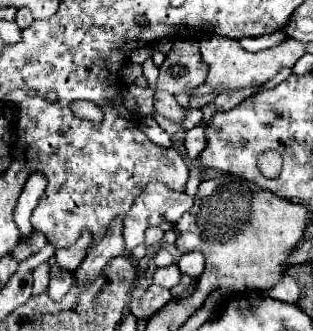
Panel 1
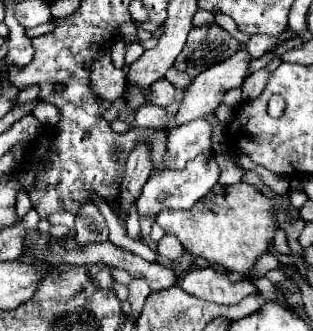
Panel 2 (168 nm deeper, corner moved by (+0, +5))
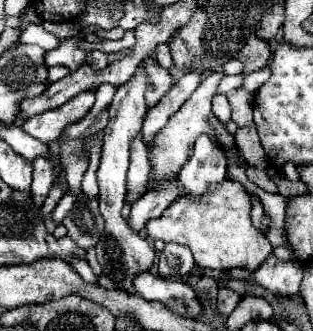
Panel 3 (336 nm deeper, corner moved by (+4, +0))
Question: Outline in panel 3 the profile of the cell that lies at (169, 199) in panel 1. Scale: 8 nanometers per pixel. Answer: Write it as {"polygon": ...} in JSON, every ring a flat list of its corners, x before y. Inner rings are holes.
{"polygon":[[200,135,196,139,190,161,178,175,182,193,200,195,202,191,206,191,208,183,220,183,226,177,226,165,228,161,224,155,224,147,210,135]]}

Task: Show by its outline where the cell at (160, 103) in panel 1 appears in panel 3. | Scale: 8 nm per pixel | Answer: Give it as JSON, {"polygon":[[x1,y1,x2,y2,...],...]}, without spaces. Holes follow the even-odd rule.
{"polygon":[[150,59,146,63,146,73,148,73,148,79,150,79,150,87,146,89,146,103,148,103,148,107,152,107,172,87,172,75,170,75,168,69,160,67,154,59]]}

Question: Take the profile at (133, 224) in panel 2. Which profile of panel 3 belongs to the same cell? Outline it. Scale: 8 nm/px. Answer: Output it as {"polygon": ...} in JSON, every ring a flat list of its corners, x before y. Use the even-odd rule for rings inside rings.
{"polygon":[[142,133,136,135,130,145,130,169,128,169,128,203,136,201,146,185,148,175,148,147,144,143]]}

